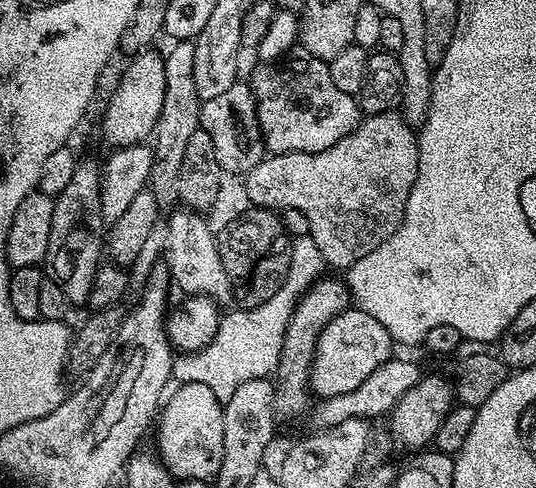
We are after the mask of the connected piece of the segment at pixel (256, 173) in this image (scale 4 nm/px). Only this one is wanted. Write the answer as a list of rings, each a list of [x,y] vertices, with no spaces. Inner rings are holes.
[[[393,109],[377,115],[364,115],[360,124],[342,141],[322,149],[318,153],[269,154],[254,169],[243,176],[244,191],[252,207],[269,209],[299,209],[308,222],[308,234],[329,268],[347,269],[362,257],[366,257],[382,241],[386,241],[398,229],[406,213],[406,201],[414,181],[418,177],[418,135],[413,124],[399,110]]]

